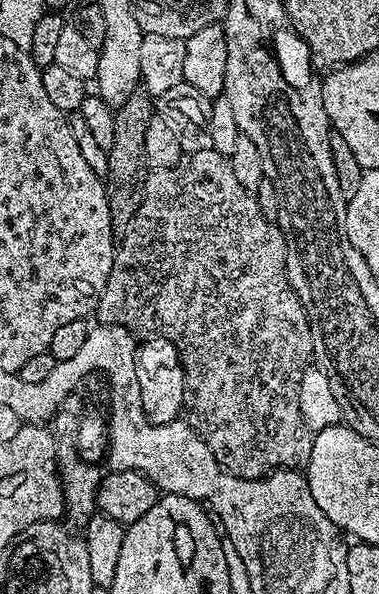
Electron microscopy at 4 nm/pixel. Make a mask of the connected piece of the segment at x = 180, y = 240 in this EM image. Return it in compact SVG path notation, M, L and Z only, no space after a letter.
M209 148L187 153L170 169L155 168L147 171L138 213L134 216L133 224L127 228L126 235L121 237L117 245L112 270L104 286L104 294L100 294L96 320L99 324L124 326L129 332L135 334L147 332L145 334L147 337L167 340L176 346L186 375L184 419L208 446L208 450L212 450L216 462L226 472L231 472L234 476L245 480L261 480L271 472L305 469L306 463L312 458L314 436L304 422L304 414L300 414L300 378L304 378L304 370L312 364L314 355L312 330L304 314L304 306L300 298L296 298L296 290L292 290L288 282L284 234L275 221L264 218L264 214L260 214L257 195L240 186L236 174L232 174L232 162L229 156Z

